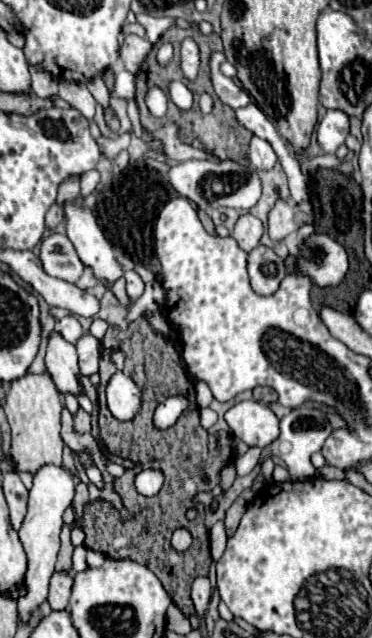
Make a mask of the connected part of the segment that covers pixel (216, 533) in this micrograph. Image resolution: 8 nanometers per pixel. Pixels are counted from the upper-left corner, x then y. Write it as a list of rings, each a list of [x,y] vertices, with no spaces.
[[[218,521],[210,529],[210,543],[212,543],[212,553],[222,555],[226,547],[226,531],[224,531],[224,521]]]

